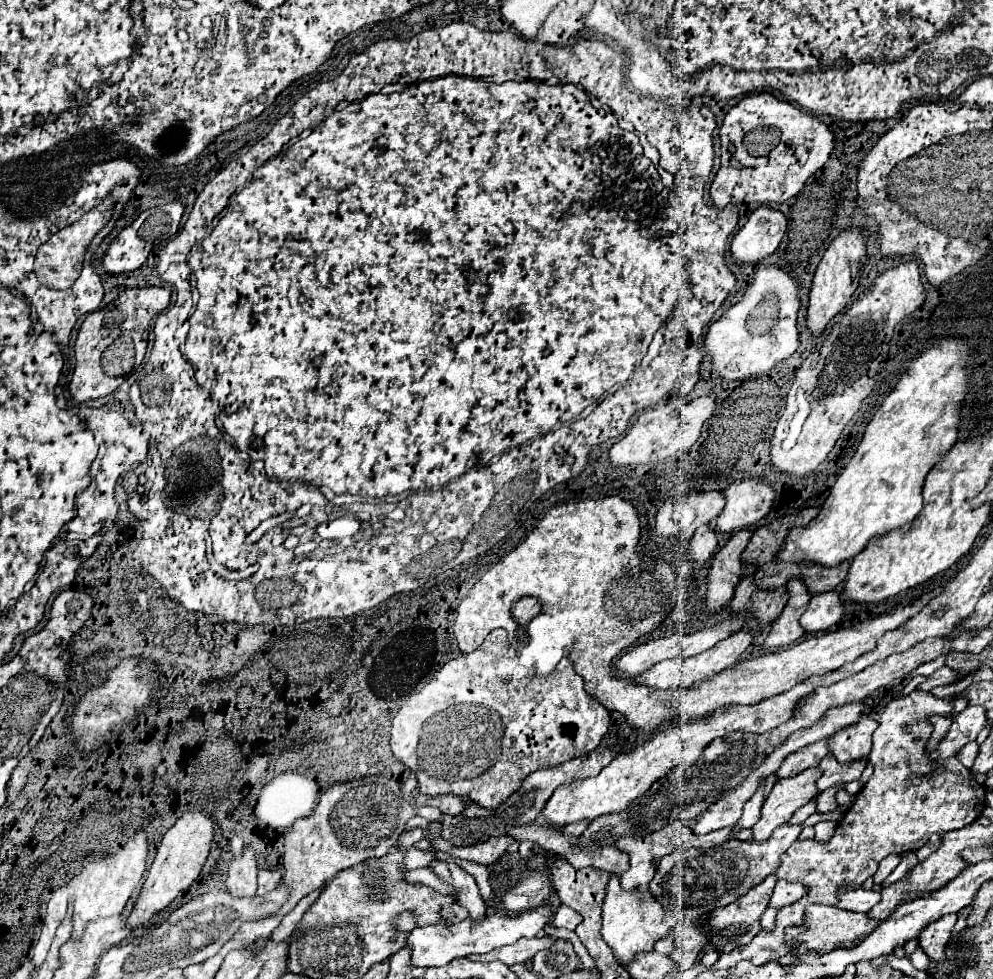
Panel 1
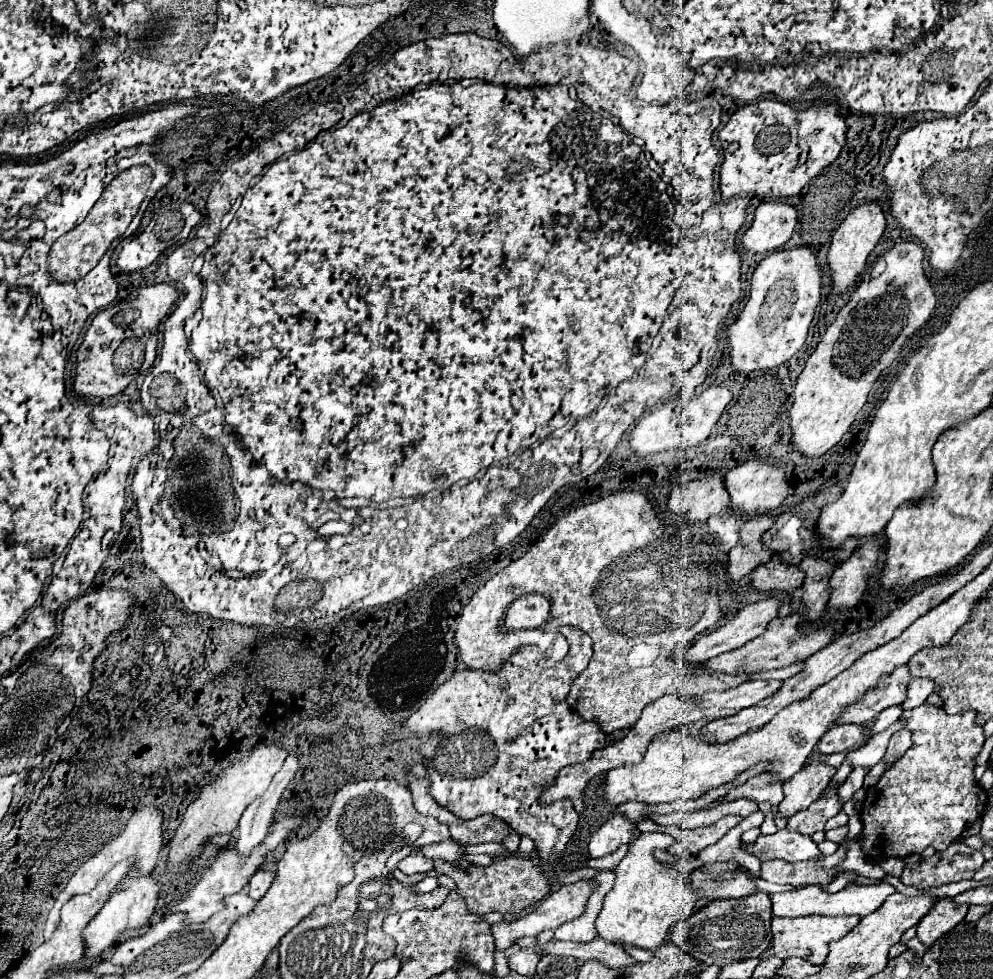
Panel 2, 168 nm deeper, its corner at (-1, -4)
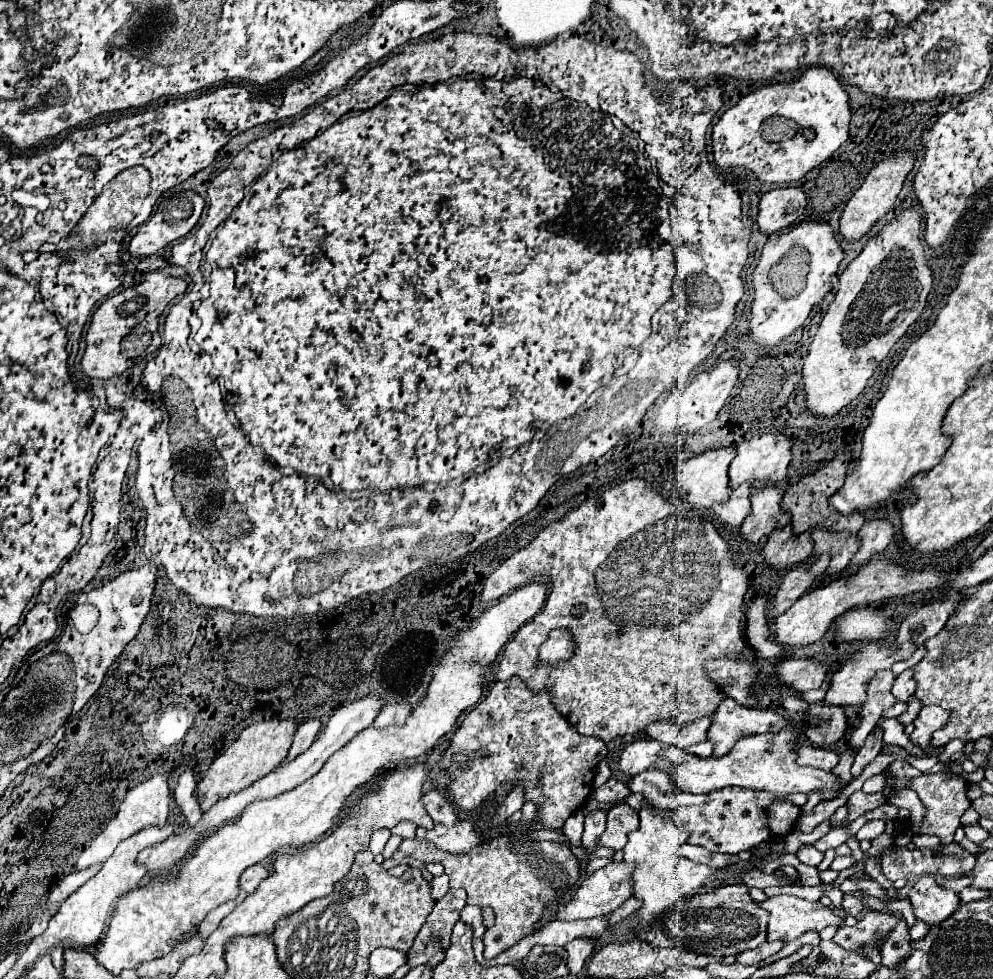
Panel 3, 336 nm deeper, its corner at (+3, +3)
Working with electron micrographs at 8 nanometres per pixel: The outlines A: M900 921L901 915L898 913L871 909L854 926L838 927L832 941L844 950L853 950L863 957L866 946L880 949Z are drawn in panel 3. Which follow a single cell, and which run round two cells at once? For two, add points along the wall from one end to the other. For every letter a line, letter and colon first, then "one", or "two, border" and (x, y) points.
A: one

